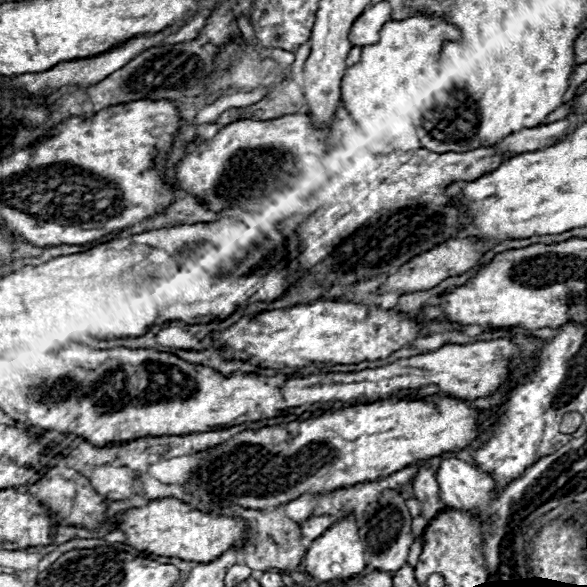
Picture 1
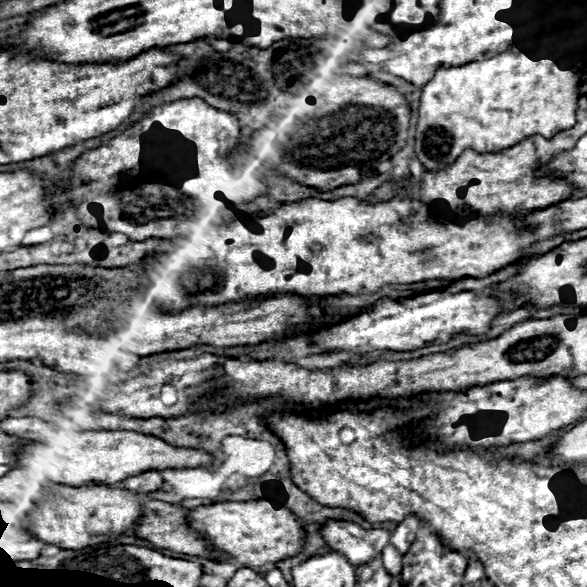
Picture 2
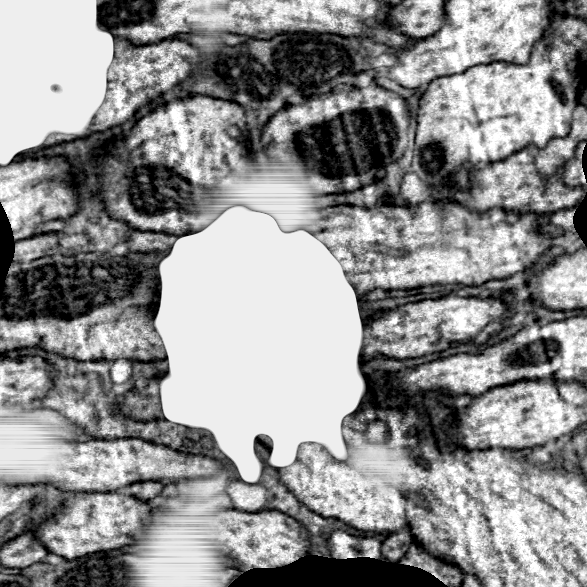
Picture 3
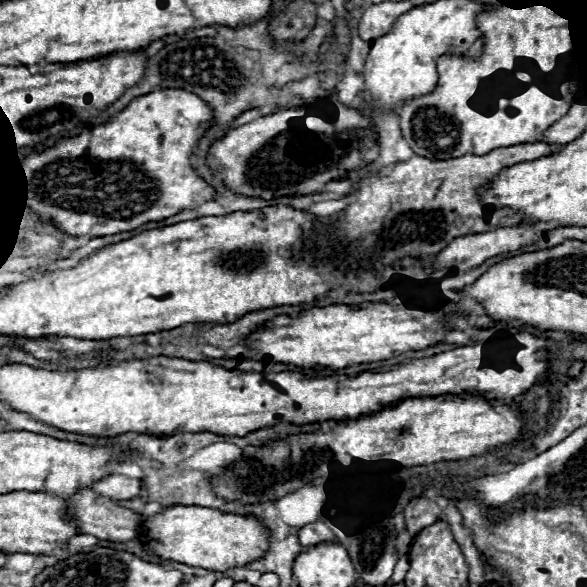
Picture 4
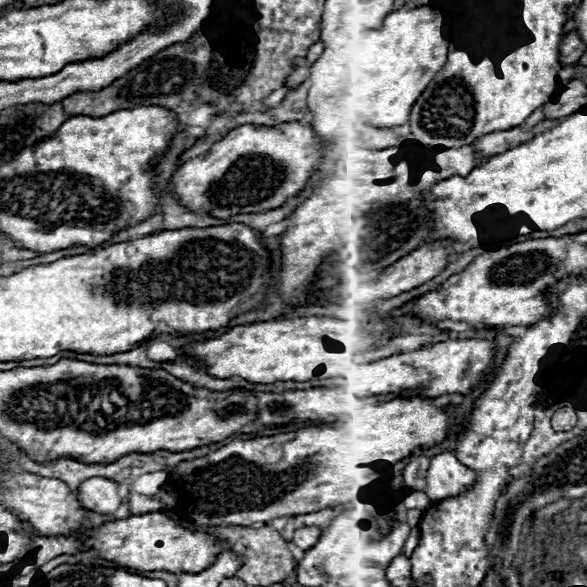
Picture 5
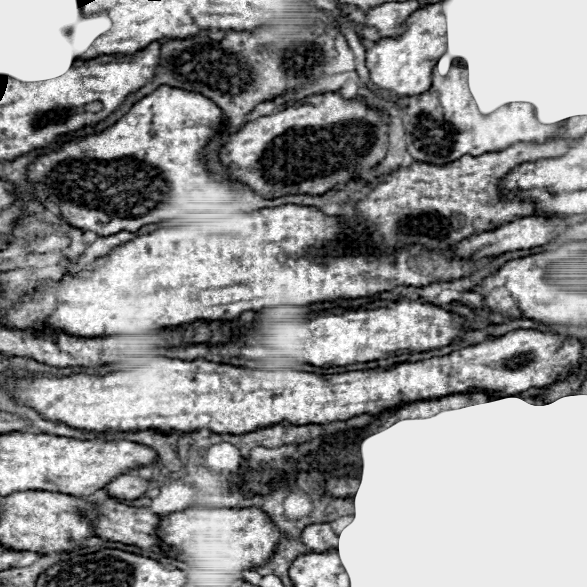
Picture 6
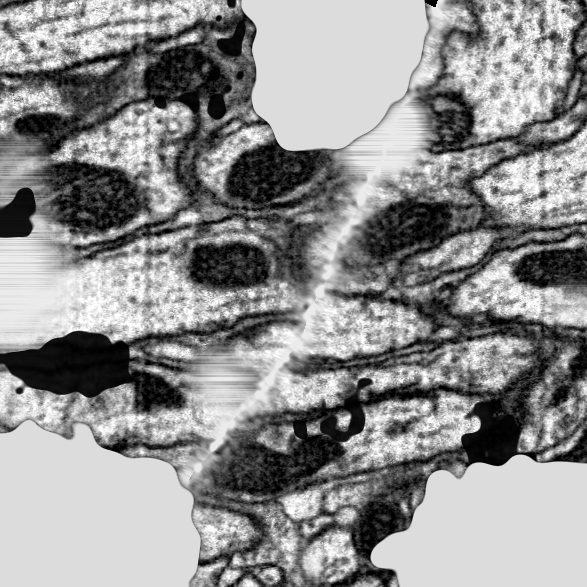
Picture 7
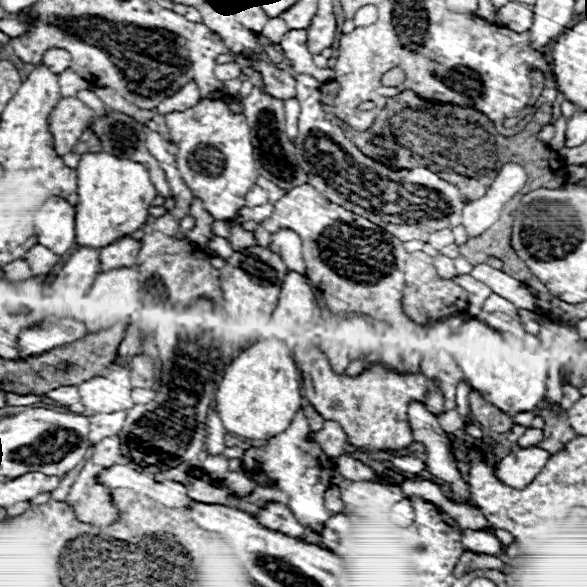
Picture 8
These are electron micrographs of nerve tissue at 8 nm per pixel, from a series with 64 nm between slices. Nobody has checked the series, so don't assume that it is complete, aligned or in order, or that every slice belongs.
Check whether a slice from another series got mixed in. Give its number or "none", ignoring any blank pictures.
8

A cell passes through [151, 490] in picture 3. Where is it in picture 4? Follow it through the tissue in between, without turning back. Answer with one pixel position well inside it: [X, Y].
[115, 487]

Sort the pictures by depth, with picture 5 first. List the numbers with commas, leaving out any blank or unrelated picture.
5, 1, 7, 4, 6, 2, 3

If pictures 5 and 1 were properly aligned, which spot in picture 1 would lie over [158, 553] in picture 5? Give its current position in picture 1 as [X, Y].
[166, 539]

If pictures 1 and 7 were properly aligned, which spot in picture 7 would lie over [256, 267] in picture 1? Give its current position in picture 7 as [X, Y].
[244, 279]

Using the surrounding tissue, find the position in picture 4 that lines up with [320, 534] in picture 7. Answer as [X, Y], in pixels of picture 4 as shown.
[316, 541]

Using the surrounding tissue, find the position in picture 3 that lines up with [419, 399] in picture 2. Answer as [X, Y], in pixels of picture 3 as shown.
[414, 406]

